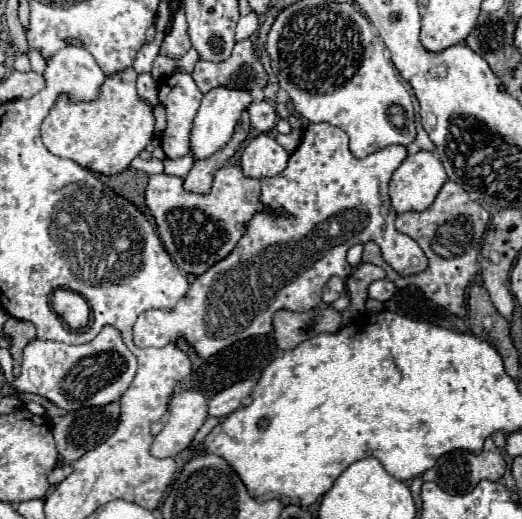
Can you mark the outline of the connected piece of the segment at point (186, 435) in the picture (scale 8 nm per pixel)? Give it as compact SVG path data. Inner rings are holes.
M196 390L174 394L168 404L168 418L158 436L150 446L150 454L156 458L172 458L186 450L198 428L206 420L206 398Z

